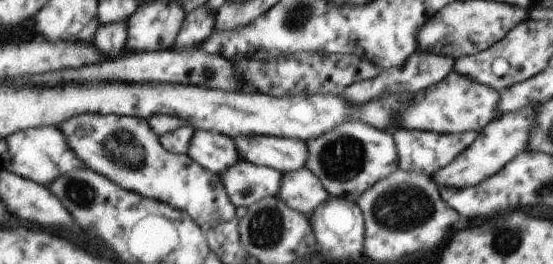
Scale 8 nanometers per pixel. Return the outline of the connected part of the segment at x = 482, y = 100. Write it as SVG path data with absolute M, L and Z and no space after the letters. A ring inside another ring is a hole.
M450 71L444 79L429 85L424 89L419 89L416 95L410 94L412 97L416 97L416 101L410 101L408 109L404 109L402 114L398 114L395 117L395 121L399 124L400 128L406 128L407 130L420 130L423 132L436 132L439 134L457 134L463 131L475 131L478 133L491 122L492 119L498 118L500 114L498 101L499 92L487 85L478 83L475 79L469 77L462 77L454 71Z

